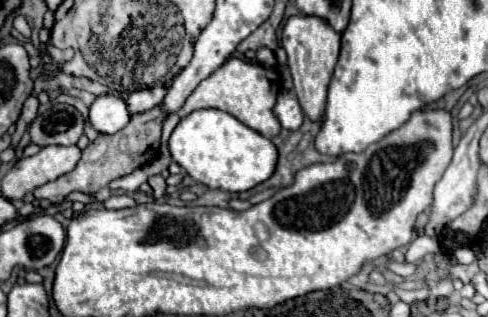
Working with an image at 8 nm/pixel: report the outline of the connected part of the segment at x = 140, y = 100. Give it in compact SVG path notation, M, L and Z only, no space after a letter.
M153 86L153 88L147 88L147 90L131 92L125 98L125 104L127 104L127 110L131 114L141 114L141 112L147 112L147 110L155 108L157 104L161 104L165 94L167 94L167 90L163 86Z

